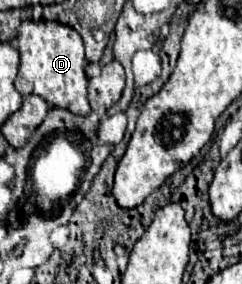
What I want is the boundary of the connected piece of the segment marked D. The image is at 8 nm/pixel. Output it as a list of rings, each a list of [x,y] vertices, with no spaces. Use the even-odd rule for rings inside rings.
[[[22,22],[18,28],[18,52],[20,68],[16,78],[16,90],[22,96],[38,94],[54,108],[72,110],[72,114],[86,116],[90,112],[88,104],[88,78],[86,78],[86,56],[84,42],[80,34],[60,22]]]

